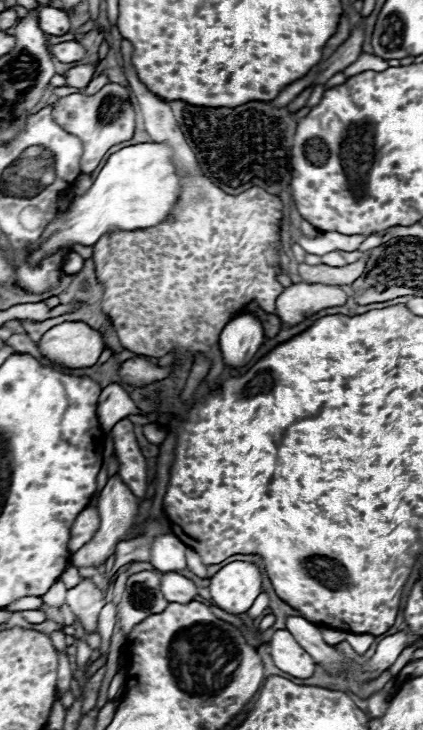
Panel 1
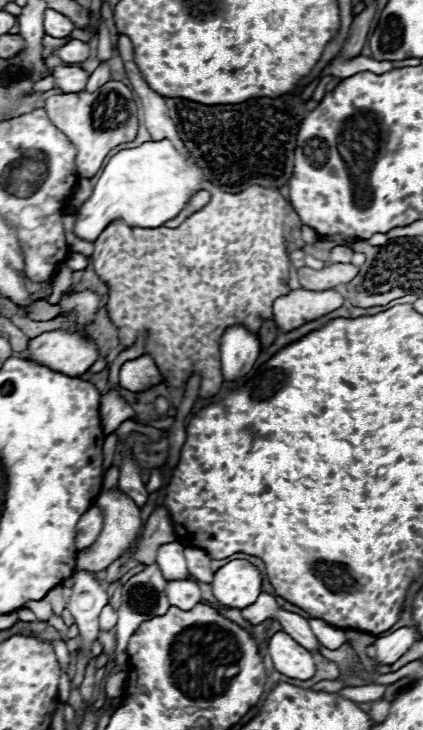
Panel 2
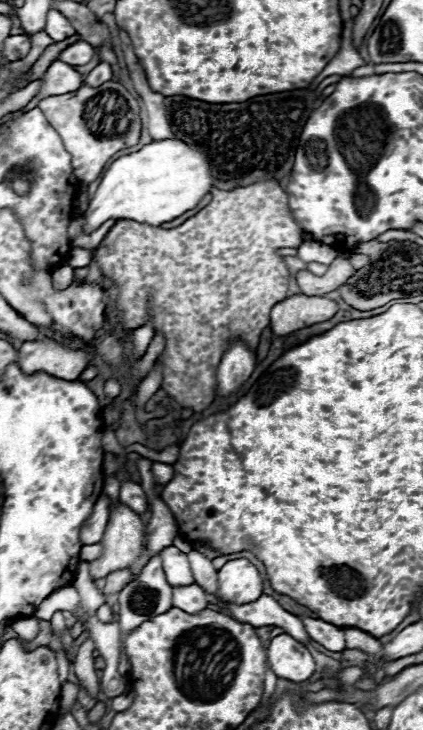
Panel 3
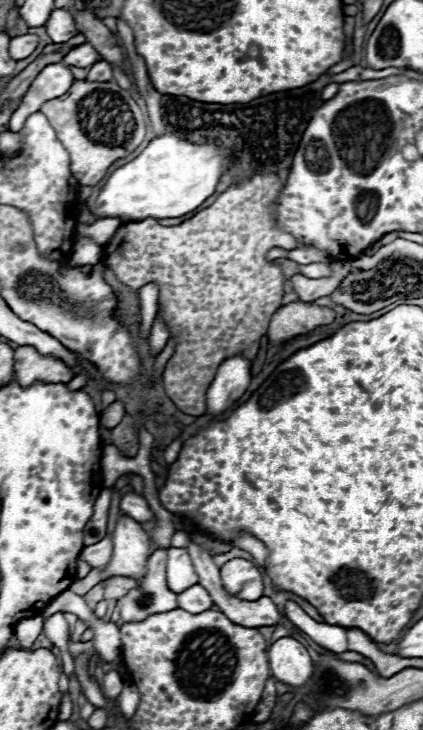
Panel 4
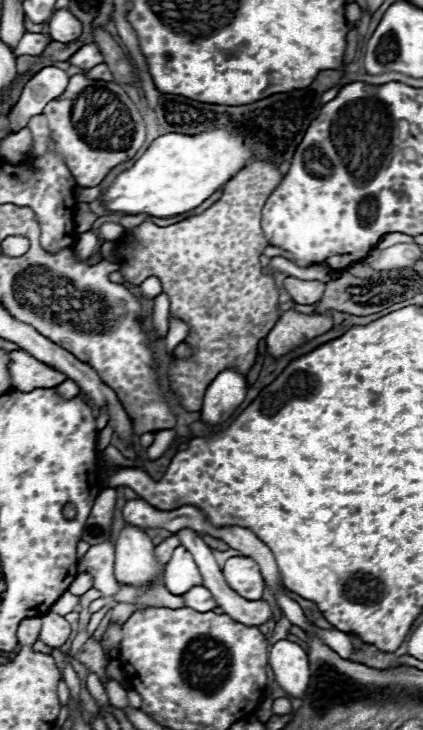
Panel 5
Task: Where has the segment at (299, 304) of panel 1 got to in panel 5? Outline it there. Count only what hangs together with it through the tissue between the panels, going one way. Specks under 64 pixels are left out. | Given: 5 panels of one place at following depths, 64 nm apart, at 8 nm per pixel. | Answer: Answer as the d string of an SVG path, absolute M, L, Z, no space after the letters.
M288 310L266 336L268 352L274 358L286 356L304 342L326 334L330 328L332 316L328 314L298 314L294 310Z

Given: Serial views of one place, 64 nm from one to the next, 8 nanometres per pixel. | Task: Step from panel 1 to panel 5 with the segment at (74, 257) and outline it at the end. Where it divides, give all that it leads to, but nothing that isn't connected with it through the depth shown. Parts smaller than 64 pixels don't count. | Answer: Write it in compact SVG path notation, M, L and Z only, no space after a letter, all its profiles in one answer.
M94 230L82 232L78 236L76 244L74 244L76 256L80 256L80 258L92 258L92 256L96 256L96 244L98 244L98 236L94 234Z

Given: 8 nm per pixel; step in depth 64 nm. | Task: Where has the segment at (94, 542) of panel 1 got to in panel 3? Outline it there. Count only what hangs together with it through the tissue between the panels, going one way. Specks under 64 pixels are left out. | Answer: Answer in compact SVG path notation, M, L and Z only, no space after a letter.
M118 504L110 512L110 522L102 536L104 554L90 562L92 580L106 578L114 570L132 568L144 552L144 524L124 504Z

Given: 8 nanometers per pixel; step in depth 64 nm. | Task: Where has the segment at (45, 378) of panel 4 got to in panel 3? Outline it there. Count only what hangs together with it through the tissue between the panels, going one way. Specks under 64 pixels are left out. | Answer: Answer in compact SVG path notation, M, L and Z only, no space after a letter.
M52 338L44 342L24 342L18 350L18 366L24 374L46 372L54 378L74 380L88 366L90 354L70 348L66 342Z

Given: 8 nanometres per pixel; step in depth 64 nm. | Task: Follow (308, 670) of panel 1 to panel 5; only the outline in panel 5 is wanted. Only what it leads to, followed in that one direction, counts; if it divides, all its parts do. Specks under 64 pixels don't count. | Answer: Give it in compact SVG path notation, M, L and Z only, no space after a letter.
M280 640L270 648L268 662L274 670L278 686L286 692L288 698L302 698L310 680L308 656L302 646Z

